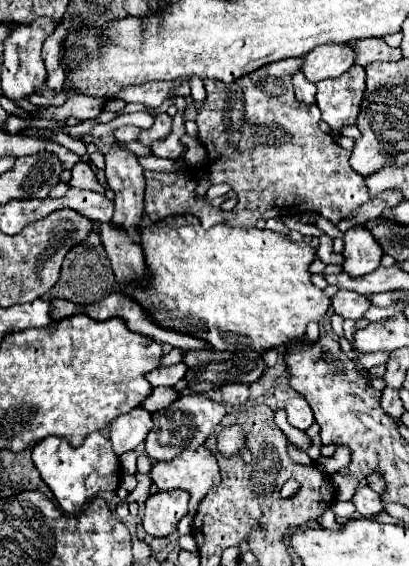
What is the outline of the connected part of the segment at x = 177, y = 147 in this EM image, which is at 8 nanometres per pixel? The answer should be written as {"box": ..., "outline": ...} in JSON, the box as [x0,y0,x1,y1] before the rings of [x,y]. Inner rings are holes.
{"box":[152,115,184,159],"outline":[[[174,115],[174,133],[166,141],[158,141],[152,145],[152,155],[164,157],[164,159],[178,159],[184,151],[184,145],[180,143],[180,137],[184,135],[184,123],[178,121],[178,115]]]}

